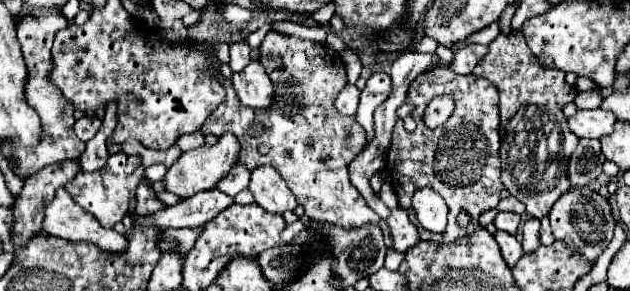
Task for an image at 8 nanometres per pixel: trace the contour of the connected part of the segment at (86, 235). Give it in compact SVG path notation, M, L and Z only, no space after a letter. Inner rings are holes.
M57 189L55 199L45 207L43 229L49 235L67 241L93 243L107 253L125 253L127 237L115 229L105 229L101 223L87 213L65 189Z

